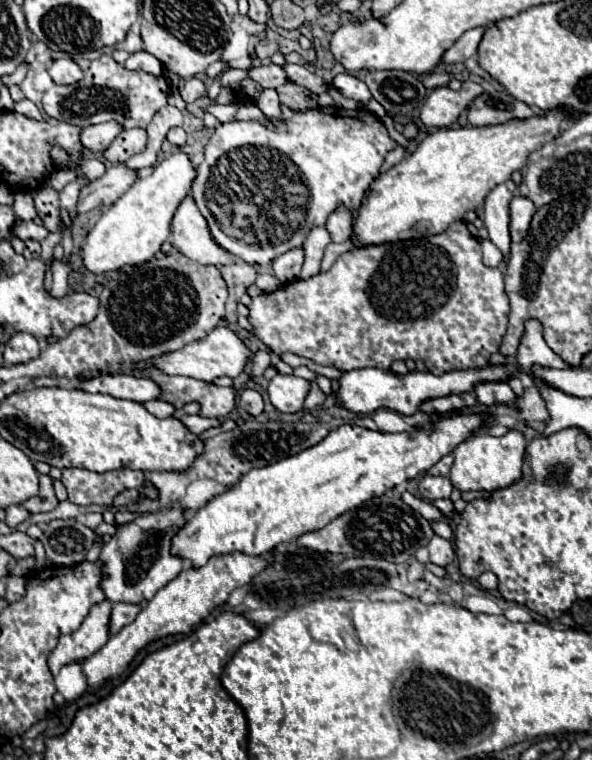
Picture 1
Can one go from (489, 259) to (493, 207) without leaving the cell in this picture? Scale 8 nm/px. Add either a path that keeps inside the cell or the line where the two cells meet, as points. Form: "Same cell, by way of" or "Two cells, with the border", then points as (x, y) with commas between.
Two cells, with the border (489, 238), (502, 252), (503, 264)

